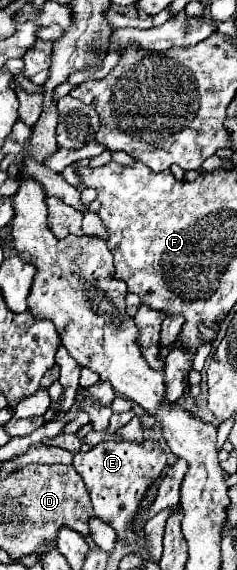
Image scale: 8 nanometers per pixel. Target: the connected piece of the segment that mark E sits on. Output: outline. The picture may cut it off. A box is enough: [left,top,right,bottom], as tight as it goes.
[74,440,166,544]

